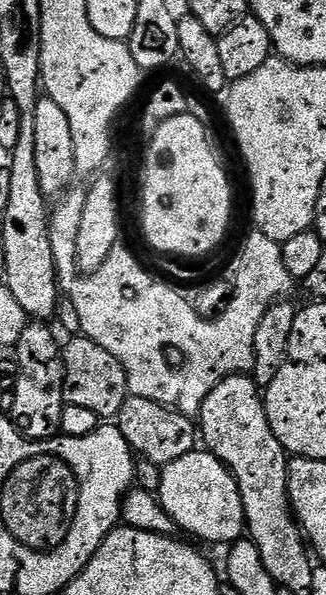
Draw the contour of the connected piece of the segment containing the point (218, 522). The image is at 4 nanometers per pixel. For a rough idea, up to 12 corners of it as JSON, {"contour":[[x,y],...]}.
{"contour":[[208,449],[164,466],[159,501],[182,531],[246,533],[237,481]]}

